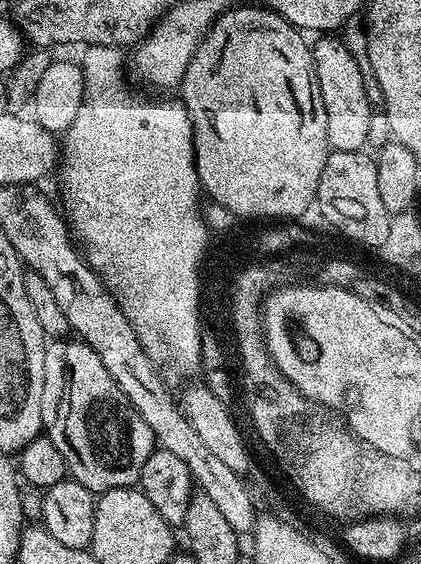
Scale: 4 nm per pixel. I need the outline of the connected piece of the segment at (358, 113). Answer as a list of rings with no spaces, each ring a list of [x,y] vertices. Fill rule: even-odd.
[[[334,35],[321,36],[312,45],[313,66],[318,80],[318,86],[323,95],[325,111],[327,113],[327,136],[330,147],[339,151],[362,151],[366,144],[369,122],[373,113],[373,106],[369,104],[369,98],[363,82],[361,68],[352,52]]]

